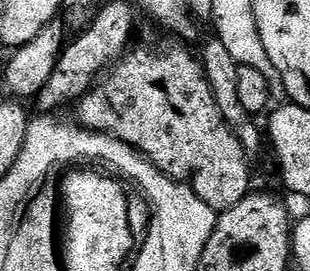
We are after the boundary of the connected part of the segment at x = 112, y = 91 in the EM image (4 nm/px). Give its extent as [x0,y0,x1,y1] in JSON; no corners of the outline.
[75,46,250,212]

